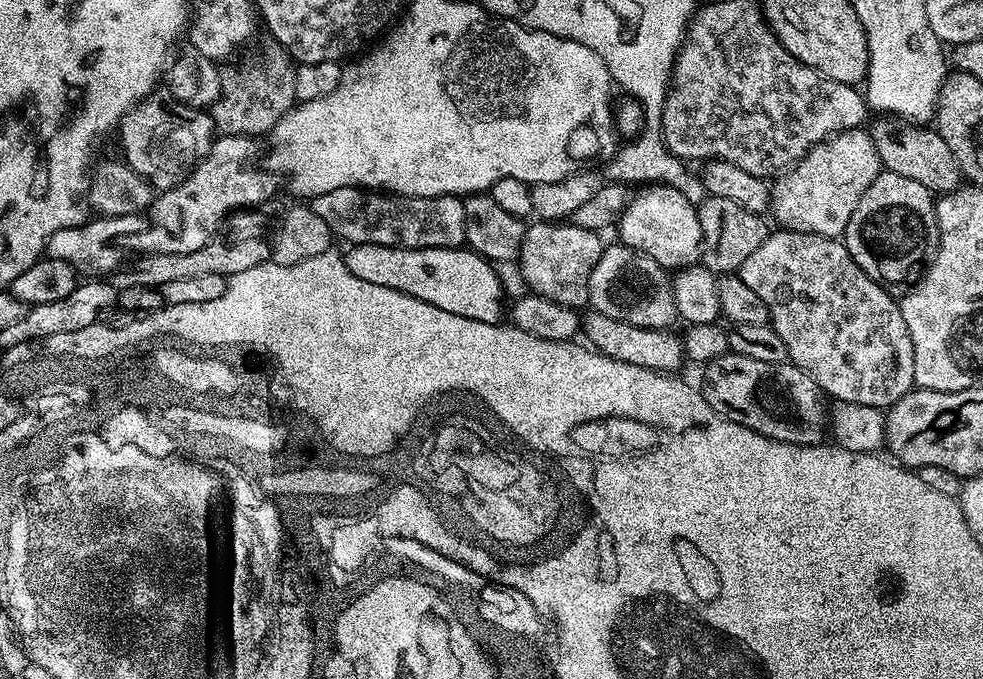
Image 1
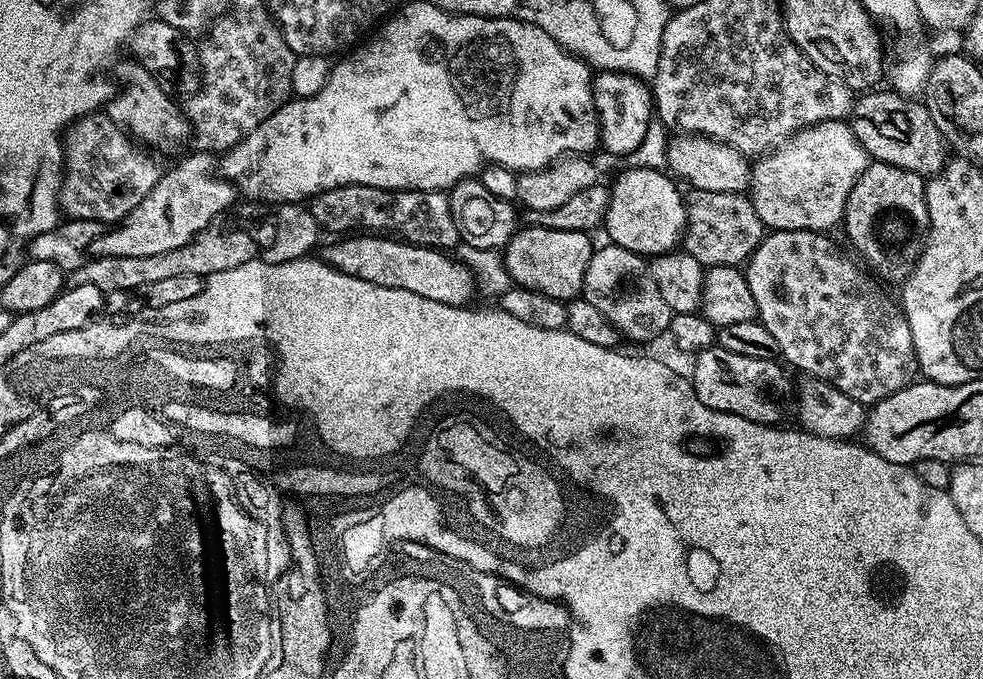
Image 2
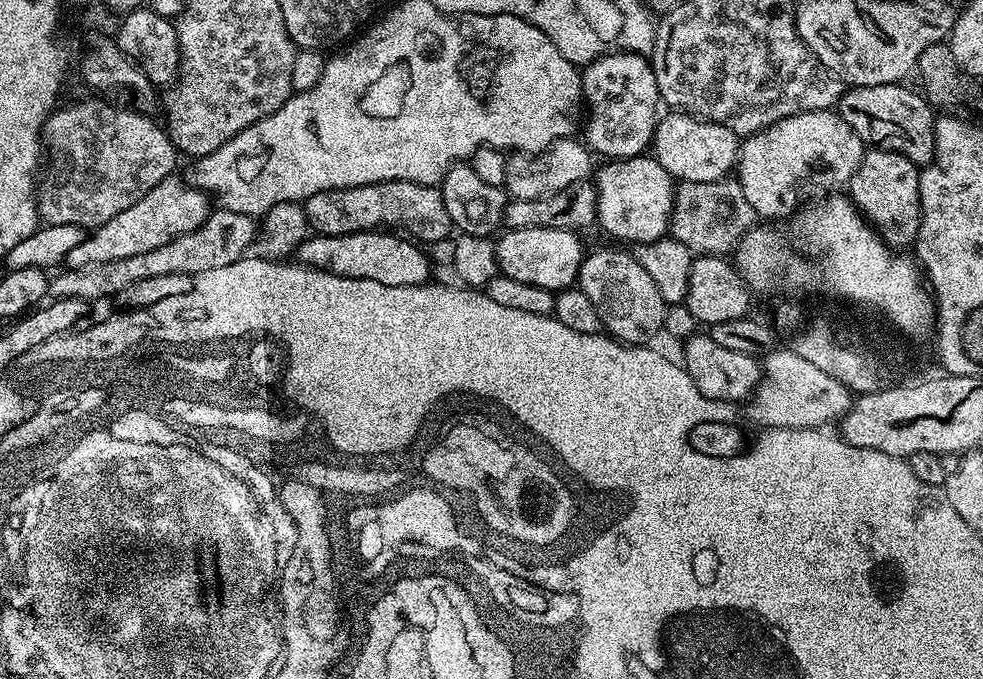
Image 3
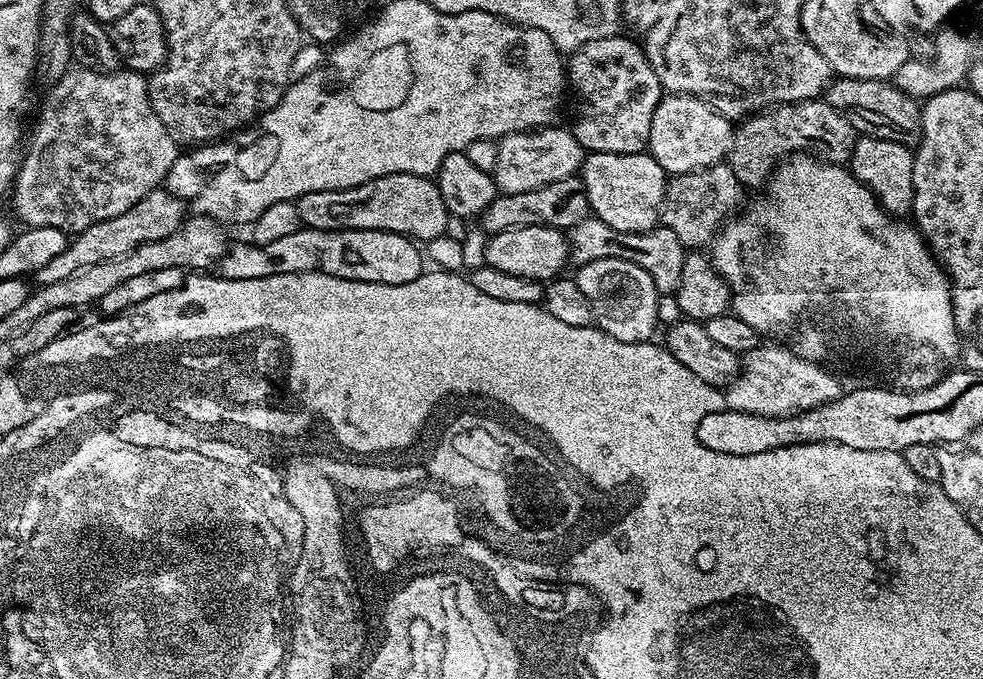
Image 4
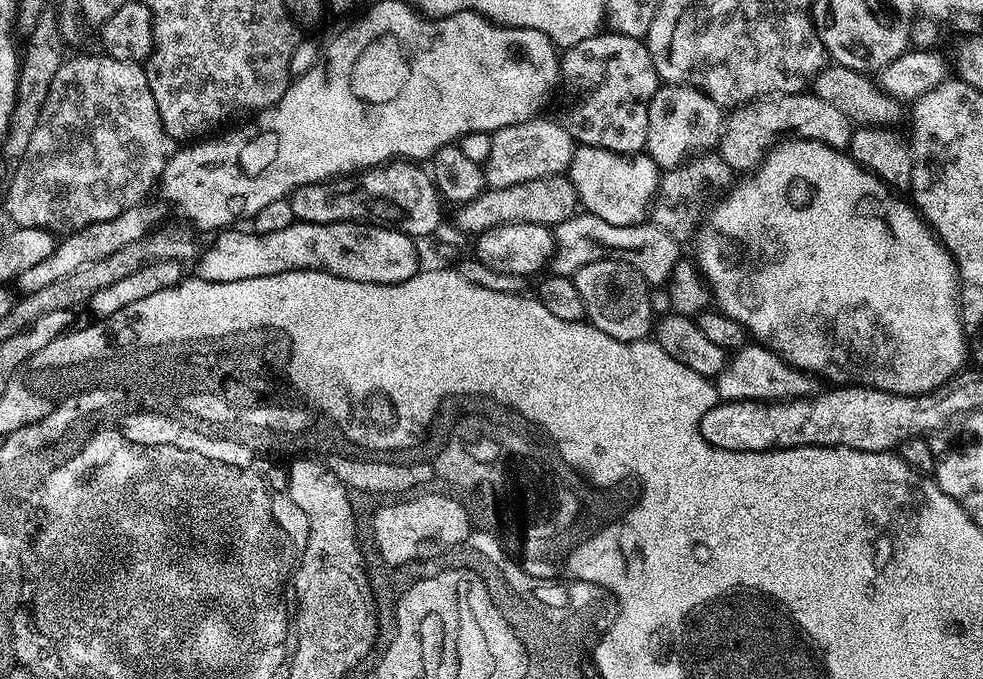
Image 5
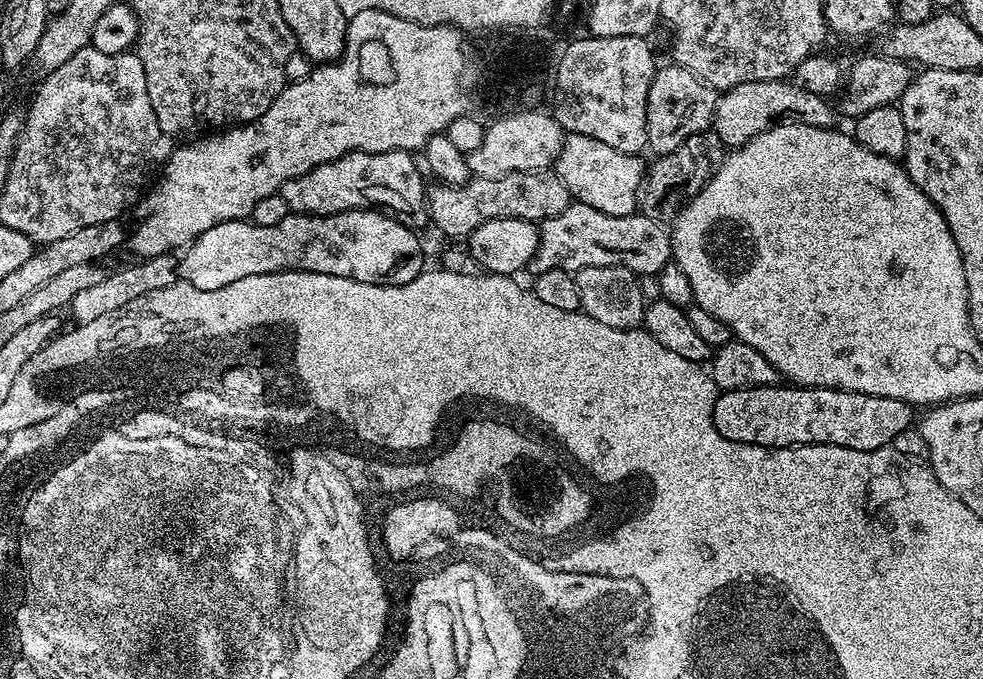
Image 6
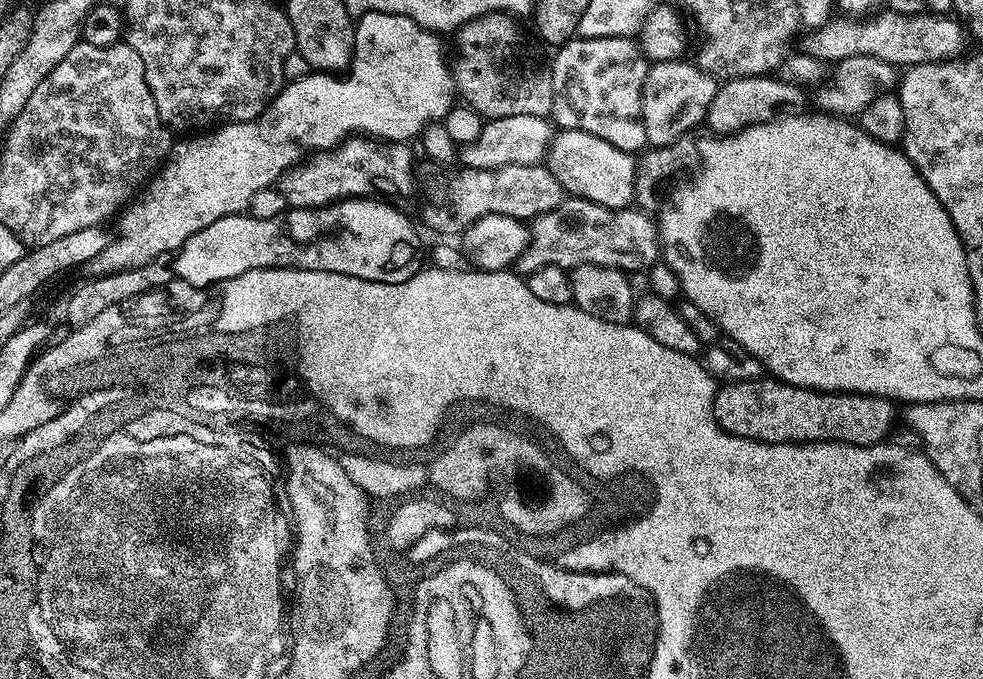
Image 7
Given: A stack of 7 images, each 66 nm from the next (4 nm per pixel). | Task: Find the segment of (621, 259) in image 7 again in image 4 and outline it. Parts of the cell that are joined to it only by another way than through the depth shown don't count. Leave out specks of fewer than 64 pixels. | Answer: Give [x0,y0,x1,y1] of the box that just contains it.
[567,218,686,295]

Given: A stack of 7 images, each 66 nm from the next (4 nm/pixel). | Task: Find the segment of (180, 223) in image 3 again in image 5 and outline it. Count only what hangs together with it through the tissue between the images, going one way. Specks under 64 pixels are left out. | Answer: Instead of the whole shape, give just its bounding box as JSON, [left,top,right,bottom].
[18,206,156,293]

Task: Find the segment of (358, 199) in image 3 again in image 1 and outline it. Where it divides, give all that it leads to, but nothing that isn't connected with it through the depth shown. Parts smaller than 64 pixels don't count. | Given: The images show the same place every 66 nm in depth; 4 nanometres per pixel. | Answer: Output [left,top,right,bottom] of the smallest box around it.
[310,188,468,248]

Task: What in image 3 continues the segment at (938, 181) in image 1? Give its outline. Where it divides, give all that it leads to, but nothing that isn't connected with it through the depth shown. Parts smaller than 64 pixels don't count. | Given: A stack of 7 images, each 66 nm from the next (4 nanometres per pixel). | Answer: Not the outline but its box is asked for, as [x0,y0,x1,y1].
[838,83,936,166]

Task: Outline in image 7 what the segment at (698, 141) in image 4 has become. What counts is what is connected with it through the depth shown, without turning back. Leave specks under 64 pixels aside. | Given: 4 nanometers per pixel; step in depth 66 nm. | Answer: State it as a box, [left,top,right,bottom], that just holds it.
[642,58,718,146]

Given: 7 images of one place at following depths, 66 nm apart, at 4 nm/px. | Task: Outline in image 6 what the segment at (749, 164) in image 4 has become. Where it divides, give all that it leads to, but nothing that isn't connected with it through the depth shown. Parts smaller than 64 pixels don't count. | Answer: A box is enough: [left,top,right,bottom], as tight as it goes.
[711,79,833,149]

